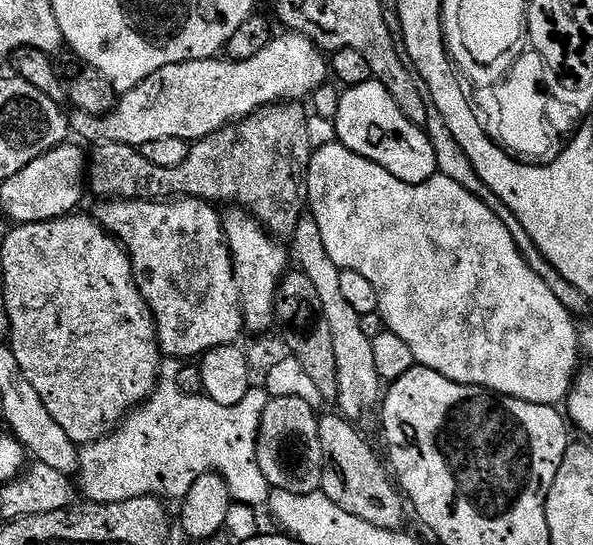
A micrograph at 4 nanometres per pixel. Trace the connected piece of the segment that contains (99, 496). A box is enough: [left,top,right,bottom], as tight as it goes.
[78,359,272,509]

